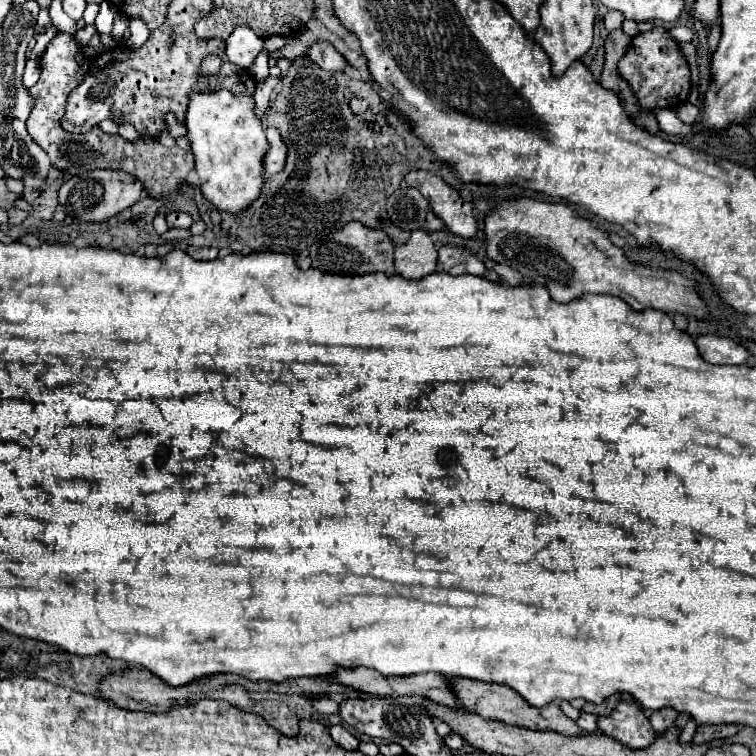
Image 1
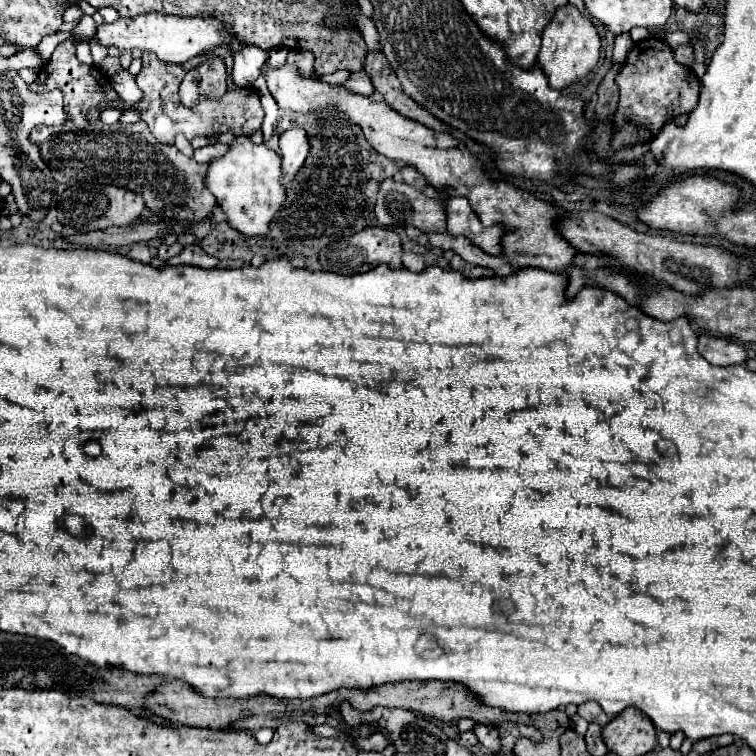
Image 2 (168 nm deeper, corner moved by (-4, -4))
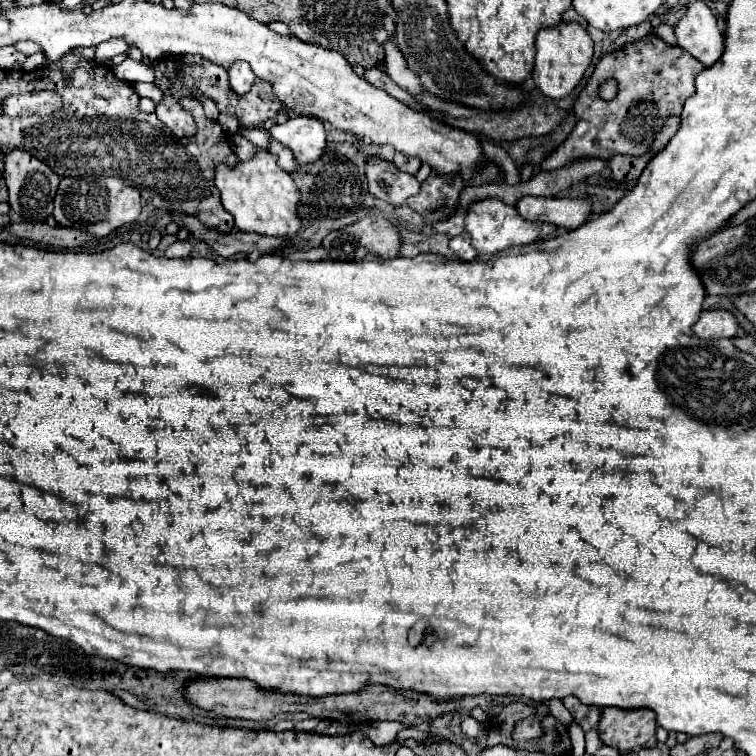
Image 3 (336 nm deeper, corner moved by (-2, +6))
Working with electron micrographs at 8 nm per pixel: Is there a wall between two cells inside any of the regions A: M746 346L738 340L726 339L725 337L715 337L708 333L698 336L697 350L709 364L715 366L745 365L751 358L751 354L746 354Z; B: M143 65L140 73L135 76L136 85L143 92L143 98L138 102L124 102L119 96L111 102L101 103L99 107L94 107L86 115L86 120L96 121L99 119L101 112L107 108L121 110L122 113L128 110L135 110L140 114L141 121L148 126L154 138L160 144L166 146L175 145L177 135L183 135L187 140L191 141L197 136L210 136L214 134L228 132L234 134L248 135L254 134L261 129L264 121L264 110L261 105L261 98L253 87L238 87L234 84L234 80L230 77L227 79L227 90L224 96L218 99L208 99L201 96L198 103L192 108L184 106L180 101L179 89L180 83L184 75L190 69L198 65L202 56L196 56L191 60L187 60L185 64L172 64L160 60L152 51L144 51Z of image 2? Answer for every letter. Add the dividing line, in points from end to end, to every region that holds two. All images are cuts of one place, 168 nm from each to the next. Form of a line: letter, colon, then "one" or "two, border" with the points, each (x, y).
A: one
B: one

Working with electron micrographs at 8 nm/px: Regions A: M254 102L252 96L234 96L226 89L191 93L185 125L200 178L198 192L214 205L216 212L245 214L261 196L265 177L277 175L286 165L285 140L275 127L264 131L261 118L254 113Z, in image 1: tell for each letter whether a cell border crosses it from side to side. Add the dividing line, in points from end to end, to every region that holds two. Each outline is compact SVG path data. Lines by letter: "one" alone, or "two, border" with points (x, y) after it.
A: two, border (265, 131), (269, 147), (262, 164), (262, 174), (264, 177)

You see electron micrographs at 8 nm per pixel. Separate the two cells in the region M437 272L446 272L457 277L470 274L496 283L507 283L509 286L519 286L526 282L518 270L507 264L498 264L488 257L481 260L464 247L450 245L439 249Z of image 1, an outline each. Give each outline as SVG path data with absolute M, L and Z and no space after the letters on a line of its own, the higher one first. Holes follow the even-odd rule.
M445 245L439 249L437 272L446 272L451 276L470 274L480 276L499 283L500 277L494 270L490 270L483 261L472 255L464 247Z
M488 257L482 259L483 264L490 270L494 270L496 274L500 277L501 283L507 283L509 286L519 286L522 283L525 283L525 278L512 268L511 266L507 266L507 264L498 264L498 262L494 262Z

